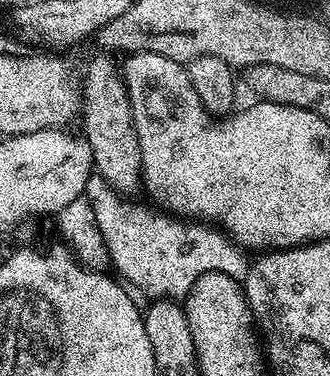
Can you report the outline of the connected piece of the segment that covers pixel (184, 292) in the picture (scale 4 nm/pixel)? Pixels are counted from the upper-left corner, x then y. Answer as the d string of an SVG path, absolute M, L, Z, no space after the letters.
M97 174L88 178L85 198L92 202L96 226L100 226L104 246L108 246L113 271L129 287L140 290L143 297L151 301L181 301L190 293L190 287L209 272L245 281L248 260L242 257L245 256L243 249L219 229L200 222L185 222L156 210L149 212L144 205L133 204L130 201L133 199L110 187L106 179Z

